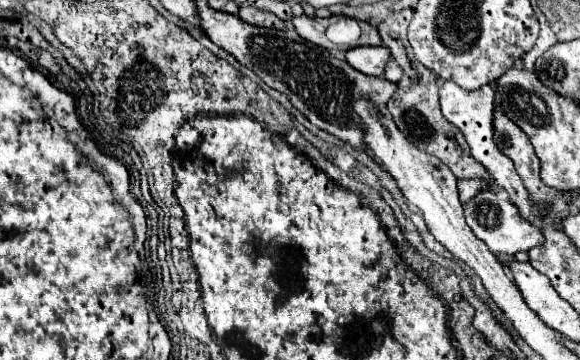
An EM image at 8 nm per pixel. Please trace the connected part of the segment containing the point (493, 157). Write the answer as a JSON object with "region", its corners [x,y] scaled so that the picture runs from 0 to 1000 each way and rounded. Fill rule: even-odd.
{"region":[[[766,228],[759,239],[759,294],[762,294],[766,328],[772,339],[779,339],[800,372],[800,383],[814,417],[814,433],[845,478],[845,489],[859,506],[859,517],[866,517],[879,539],[879,556],[893,572],[897,594],[907,600],[917,622],[934,622],[934,606],[921,611],[921,578],[910,556],[910,533],[907,533],[900,500],[893,494],[893,483],[883,461],[883,444],[876,433],[869,433],[852,394],[852,344],[848,344],[852,339],[852,250],[838,233],[838,239],[828,239],[824,250],[807,256],[783,228]]]}

